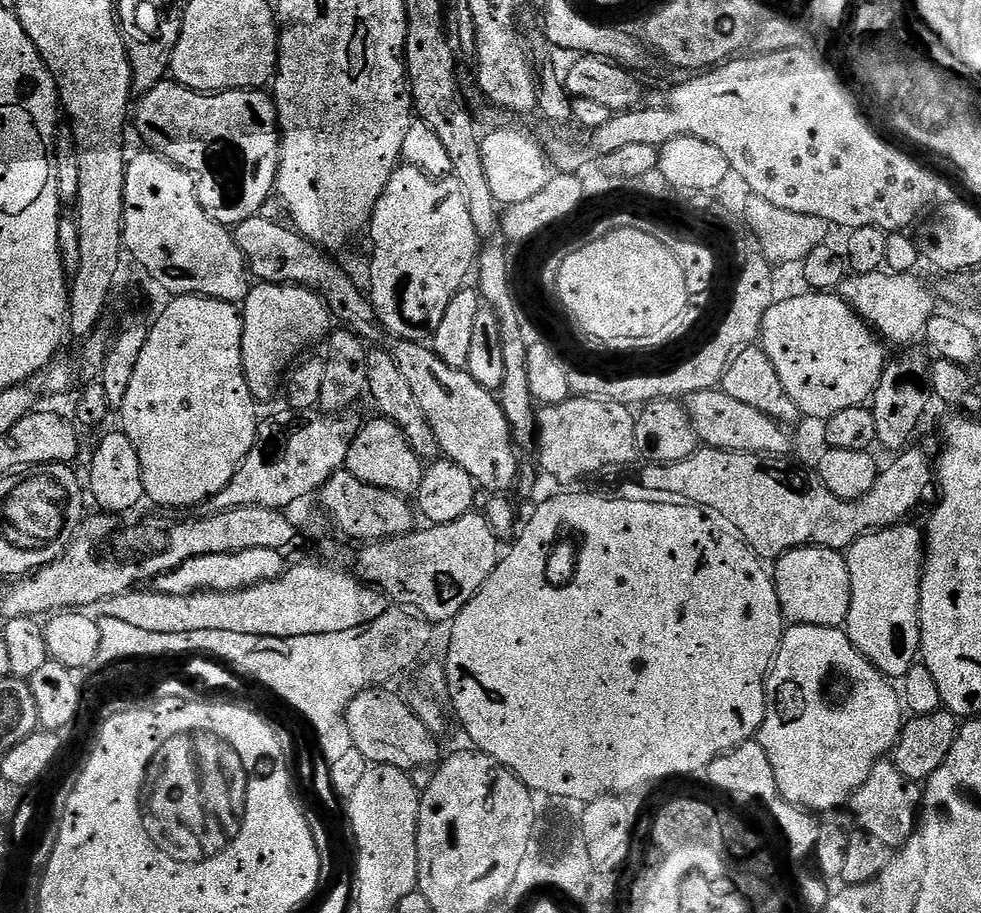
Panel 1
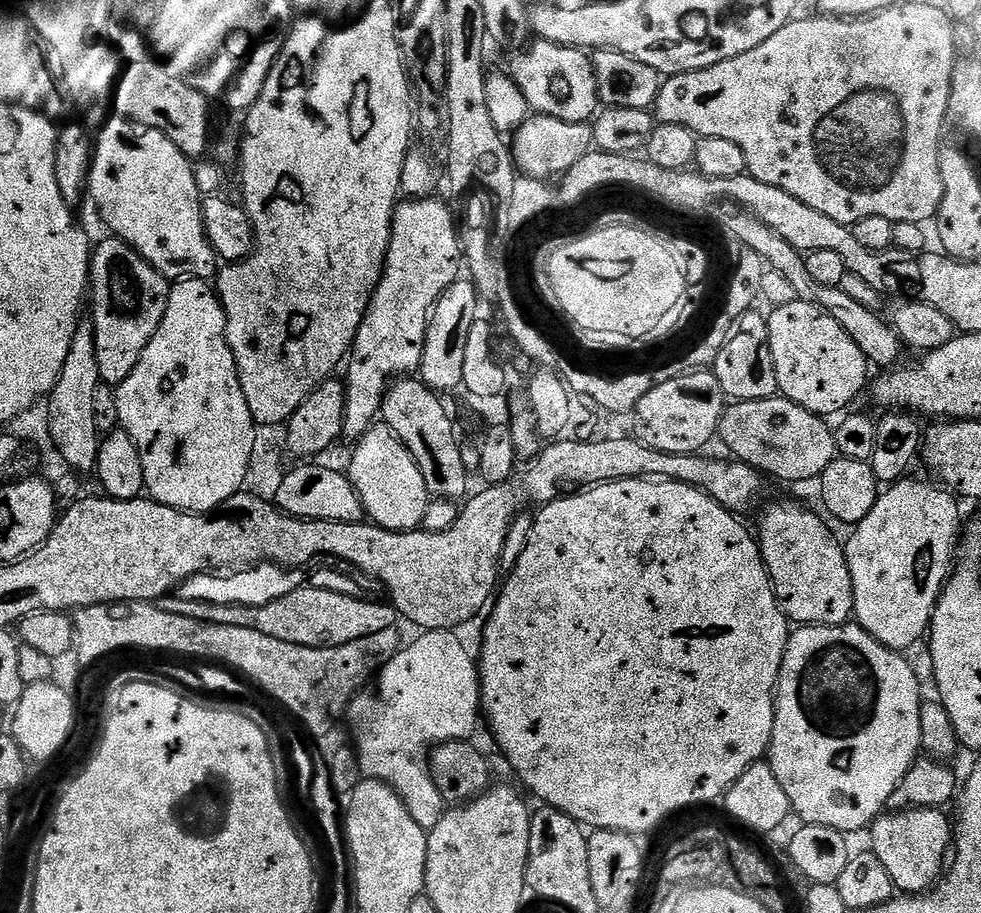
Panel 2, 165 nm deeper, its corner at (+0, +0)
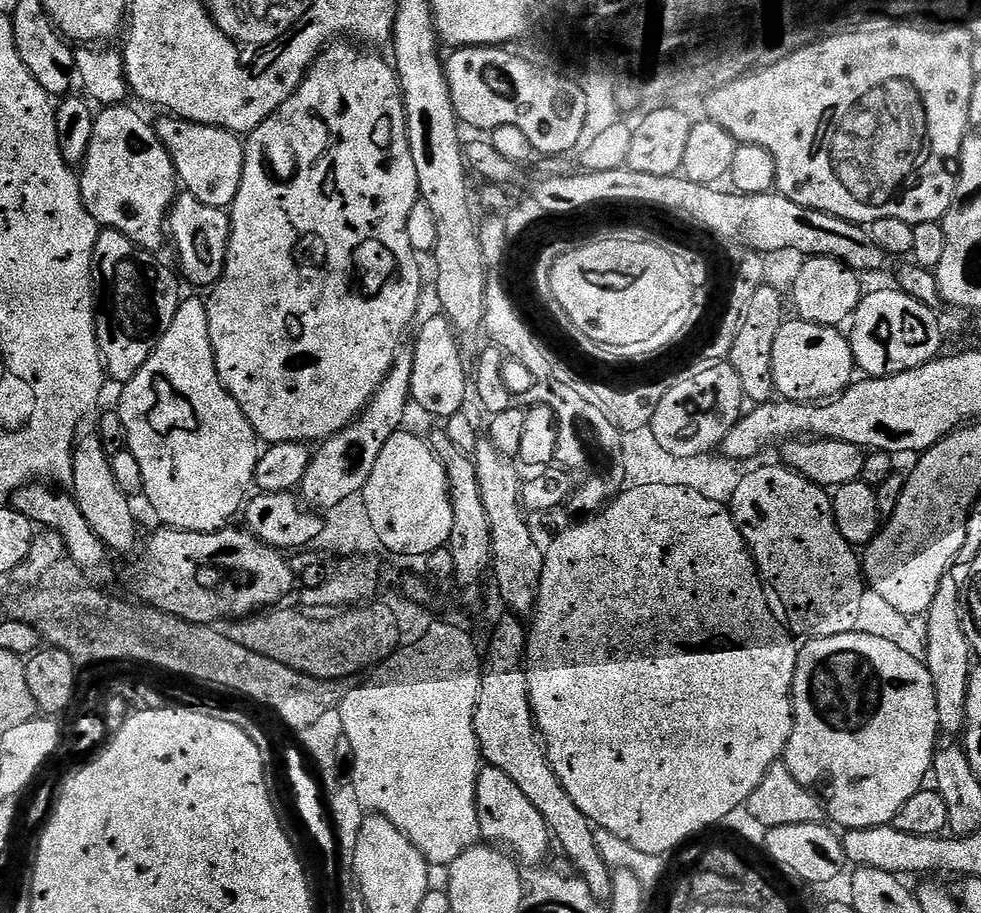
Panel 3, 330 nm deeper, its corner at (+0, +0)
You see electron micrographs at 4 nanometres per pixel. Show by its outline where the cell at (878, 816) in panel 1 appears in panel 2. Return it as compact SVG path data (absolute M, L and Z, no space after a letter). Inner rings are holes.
M939 808L892 810L880 815L870 826L870 851L886 866L886 874L890 874L897 893L923 894L941 879L954 844L954 824L946 813Z

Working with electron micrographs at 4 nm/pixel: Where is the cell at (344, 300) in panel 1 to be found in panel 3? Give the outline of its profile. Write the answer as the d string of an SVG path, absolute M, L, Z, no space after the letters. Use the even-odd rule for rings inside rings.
M187 194L177 195L172 211L168 213L166 232L170 244L176 247L176 256L180 259L178 272L185 281L188 279L190 283L207 289L219 280L228 257L228 240L232 236L232 222L225 209L206 206Z

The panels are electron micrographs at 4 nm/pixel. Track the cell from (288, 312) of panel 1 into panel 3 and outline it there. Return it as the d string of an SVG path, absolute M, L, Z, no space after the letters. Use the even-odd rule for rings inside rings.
M352 42L327 45L305 74L296 93L286 98L286 102L282 102L282 106L278 106L278 110L255 130L247 133L243 141L242 182L230 209L232 236L228 240L228 257L219 280L211 285L212 297L206 300L210 342L218 378L234 402L242 406L242 414L246 414L257 437L264 442L323 442L335 432L344 431L360 415L395 364L396 354L403 345L400 343L420 308L420 264L416 261L419 260L417 252L410 246L410 234L406 234L406 222L410 218L410 210L414 210L420 200L420 191L418 170L414 170L414 158L410 154L400 81L395 67L389 61L387 64L382 57L372 53L375 51L355 46L360 47Z

